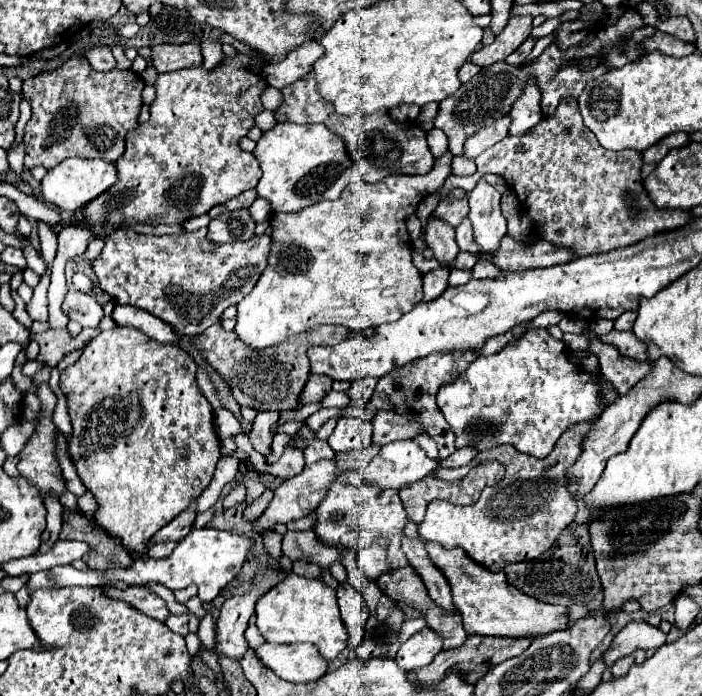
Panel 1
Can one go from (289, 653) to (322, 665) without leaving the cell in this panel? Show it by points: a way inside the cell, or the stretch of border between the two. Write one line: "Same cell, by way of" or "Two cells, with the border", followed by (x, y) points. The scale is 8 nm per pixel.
Same cell, by way of (305, 660)

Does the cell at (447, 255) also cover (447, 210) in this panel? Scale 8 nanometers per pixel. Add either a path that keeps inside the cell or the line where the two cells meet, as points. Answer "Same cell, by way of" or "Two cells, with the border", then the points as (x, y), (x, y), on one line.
Two cells, with the border (433, 215), (434, 218), (439, 218), (440, 220), (443, 220), (444, 222), (450, 224), (450, 226), (455, 227)

